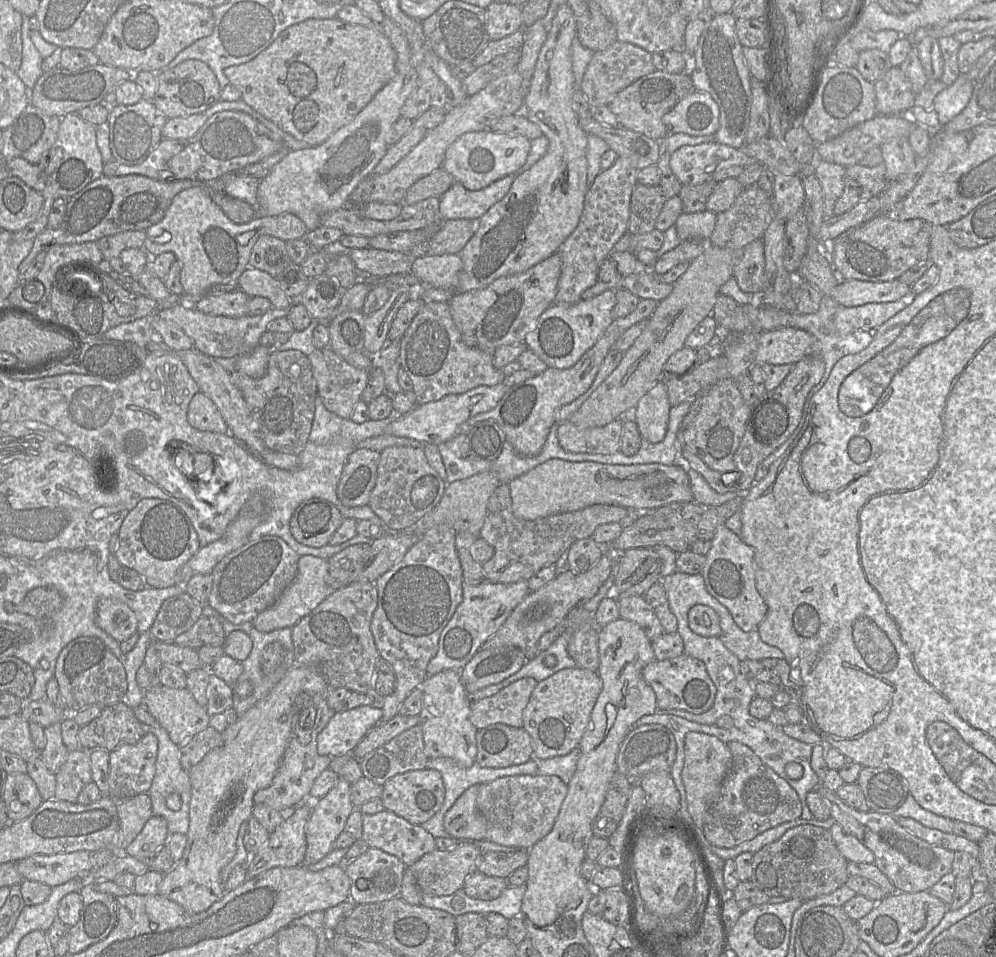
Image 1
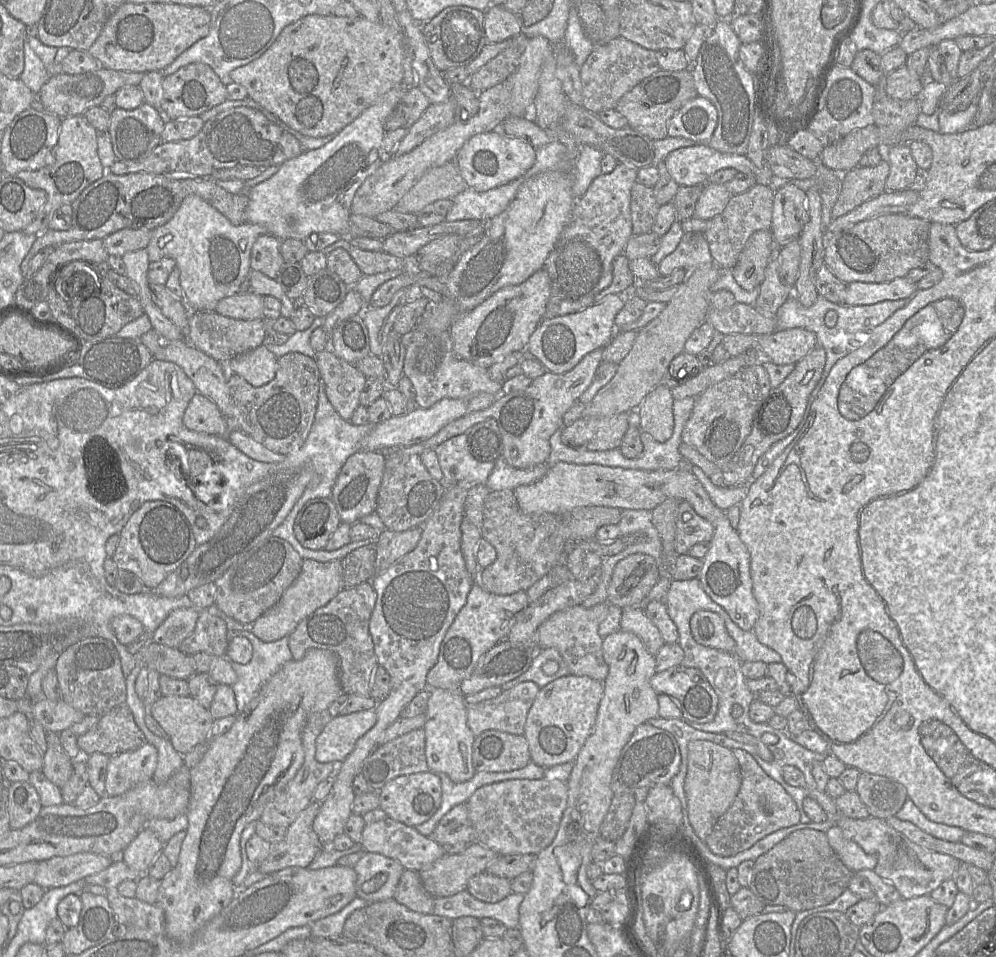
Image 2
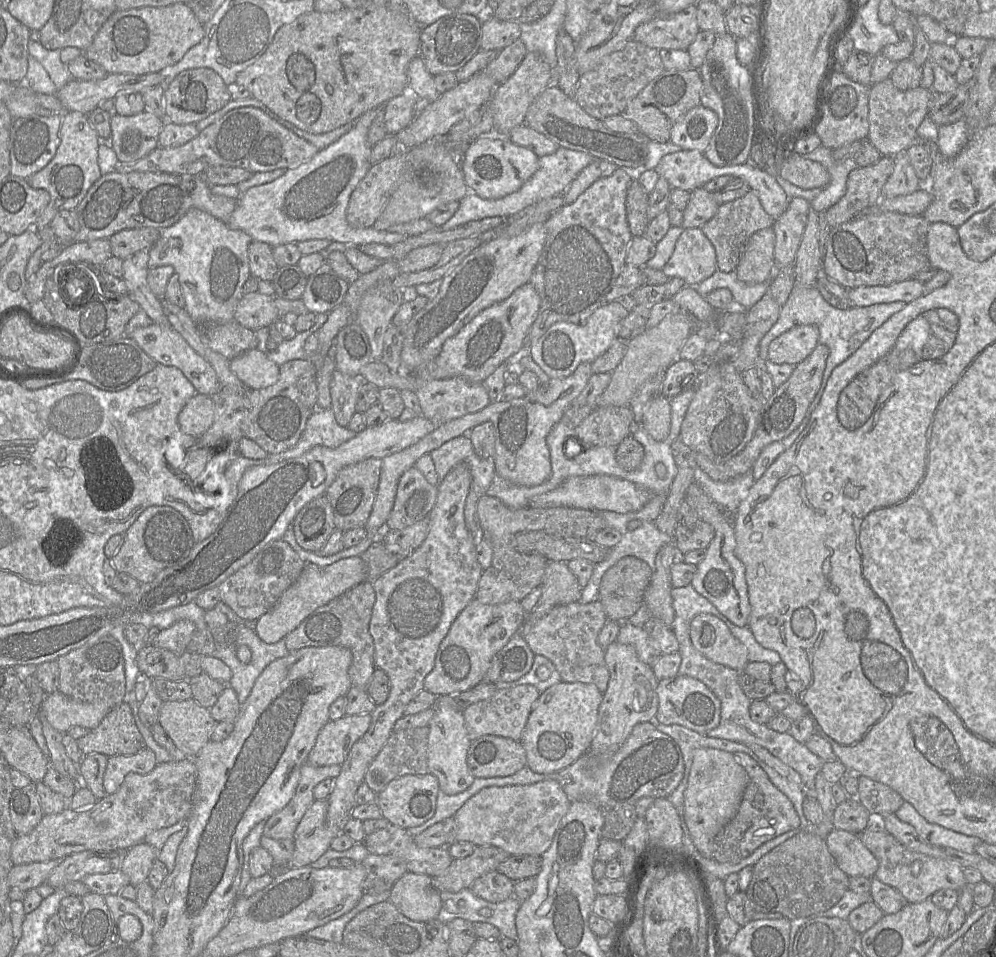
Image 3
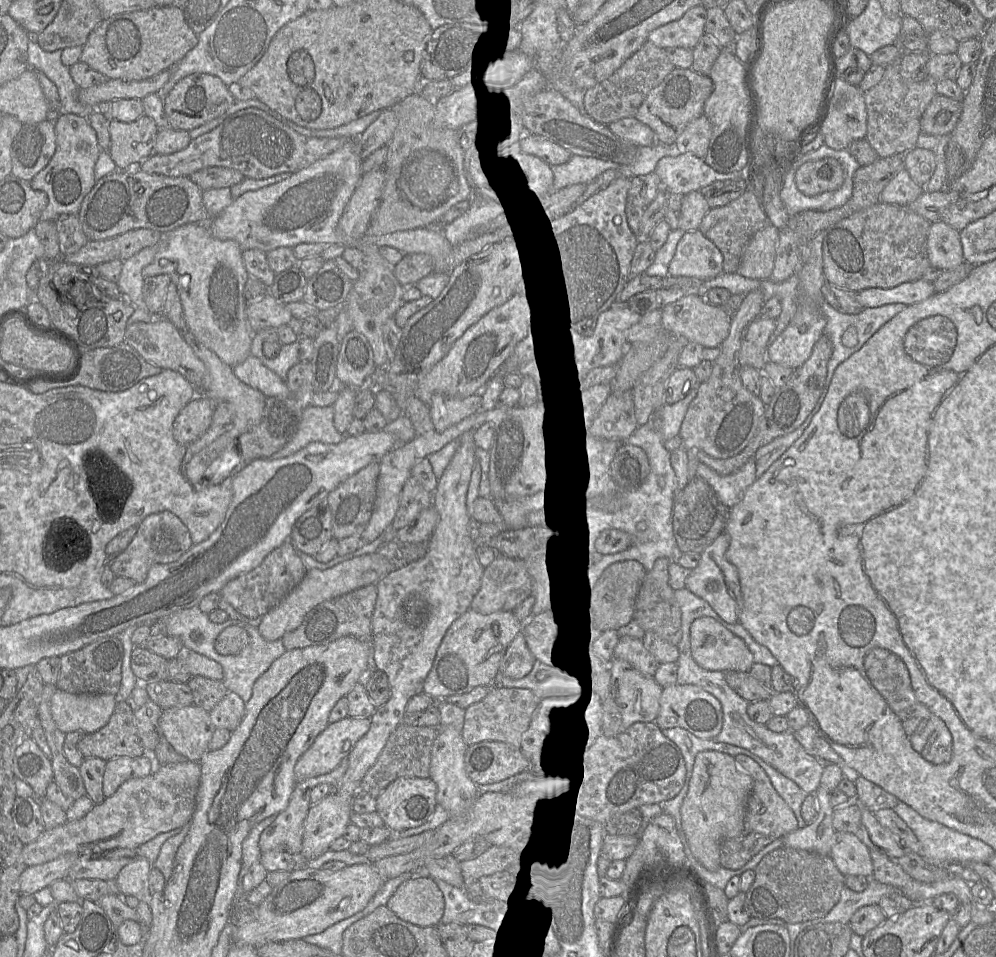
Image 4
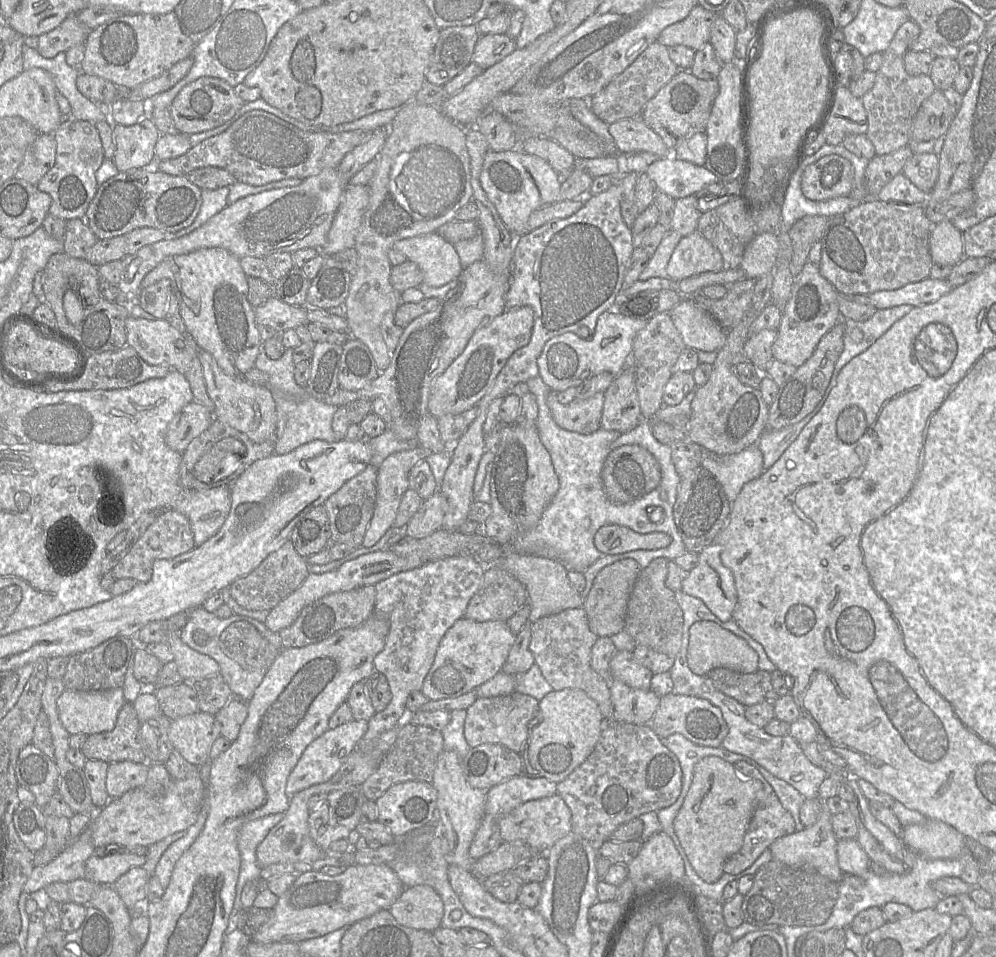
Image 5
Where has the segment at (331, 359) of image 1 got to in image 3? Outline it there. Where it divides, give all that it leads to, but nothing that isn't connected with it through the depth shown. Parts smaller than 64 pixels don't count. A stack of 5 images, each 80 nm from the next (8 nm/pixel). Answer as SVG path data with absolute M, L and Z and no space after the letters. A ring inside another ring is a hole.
M335 370L330 383L331 408L340 426L347 427L356 412L356 401L362 379Z

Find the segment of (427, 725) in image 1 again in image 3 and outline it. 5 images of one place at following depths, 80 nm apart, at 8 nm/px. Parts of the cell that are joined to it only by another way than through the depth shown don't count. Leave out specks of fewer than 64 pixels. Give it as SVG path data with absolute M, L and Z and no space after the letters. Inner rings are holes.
M454 695L436 697L434 715L428 725L427 764L430 774L436 776L439 789L448 795L458 794L466 790L474 781L467 764L467 754L471 740L465 728L463 709L457 703Z

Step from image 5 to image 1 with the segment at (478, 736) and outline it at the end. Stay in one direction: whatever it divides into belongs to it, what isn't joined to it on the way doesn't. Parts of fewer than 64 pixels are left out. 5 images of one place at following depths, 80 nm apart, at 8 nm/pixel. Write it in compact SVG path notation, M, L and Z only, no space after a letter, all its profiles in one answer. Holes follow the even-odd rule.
M532 677L519 679L491 697L471 706L471 723L479 730L489 725L503 723L523 727L523 711L538 681Z

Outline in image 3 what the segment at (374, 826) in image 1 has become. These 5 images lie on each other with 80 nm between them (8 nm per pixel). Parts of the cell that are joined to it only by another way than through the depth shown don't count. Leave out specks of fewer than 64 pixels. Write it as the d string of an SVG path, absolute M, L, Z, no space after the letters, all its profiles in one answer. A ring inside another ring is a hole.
M389 825L386 828L366 835L363 844L369 854L400 858L406 863L408 872L424 874L431 878L441 875L453 861L447 847L421 848L417 846L414 837L408 830L394 825Z

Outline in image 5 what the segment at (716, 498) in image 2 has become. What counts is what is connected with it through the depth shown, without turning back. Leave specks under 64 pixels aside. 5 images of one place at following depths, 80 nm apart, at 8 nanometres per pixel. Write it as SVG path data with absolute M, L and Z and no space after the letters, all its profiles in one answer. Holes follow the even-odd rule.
M754 443L738 453L719 456L705 454L701 466L715 475L732 504L742 487L763 473L763 454Z

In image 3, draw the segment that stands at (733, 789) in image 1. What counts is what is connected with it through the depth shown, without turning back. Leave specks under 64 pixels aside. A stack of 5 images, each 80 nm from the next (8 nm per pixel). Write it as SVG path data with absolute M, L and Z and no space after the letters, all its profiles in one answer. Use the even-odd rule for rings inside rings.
M733 753L745 769L749 783L734 818L715 836L713 859L719 863L736 864L752 854L763 843L800 827L801 821L792 802L769 779L763 769L746 753Z

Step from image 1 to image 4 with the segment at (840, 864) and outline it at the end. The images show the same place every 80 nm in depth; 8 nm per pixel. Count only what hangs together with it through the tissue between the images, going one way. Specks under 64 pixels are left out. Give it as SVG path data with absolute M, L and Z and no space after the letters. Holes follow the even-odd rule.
M788 847L767 854L753 871L754 881L745 893L750 918L777 918L787 924L822 918L838 903L845 886L845 876L829 855Z

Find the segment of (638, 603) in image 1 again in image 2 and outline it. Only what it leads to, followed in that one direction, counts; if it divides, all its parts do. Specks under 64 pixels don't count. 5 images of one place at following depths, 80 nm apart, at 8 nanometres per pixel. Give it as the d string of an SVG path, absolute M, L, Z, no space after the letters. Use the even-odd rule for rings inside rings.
M644 605L622 609L620 630L637 635L646 650L653 656L656 656L664 644L660 631L647 617Z

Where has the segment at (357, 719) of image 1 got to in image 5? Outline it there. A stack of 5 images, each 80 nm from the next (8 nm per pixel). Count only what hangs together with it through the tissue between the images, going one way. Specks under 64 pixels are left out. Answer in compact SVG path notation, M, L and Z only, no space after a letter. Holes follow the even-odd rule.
M353 719L336 728L328 729L311 742L288 777L286 784L287 795L291 798L297 792L312 785L327 782L339 770L350 753L357 748L367 729L368 721Z

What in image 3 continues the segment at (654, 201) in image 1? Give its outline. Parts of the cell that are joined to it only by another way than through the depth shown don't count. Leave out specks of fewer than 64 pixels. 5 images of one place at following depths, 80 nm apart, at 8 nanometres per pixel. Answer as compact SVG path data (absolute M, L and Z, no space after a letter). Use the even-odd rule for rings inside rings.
M637 179L631 181L626 196L626 216L633 237L645 234L649 219L647 216L649 195Z

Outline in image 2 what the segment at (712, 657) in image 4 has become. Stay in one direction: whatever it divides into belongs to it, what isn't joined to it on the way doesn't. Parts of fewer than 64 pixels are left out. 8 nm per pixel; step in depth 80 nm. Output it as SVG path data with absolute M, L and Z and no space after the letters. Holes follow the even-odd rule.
M709 610L695 612L690 619L690 630L697 643L735 654L736 643L717 613Z

